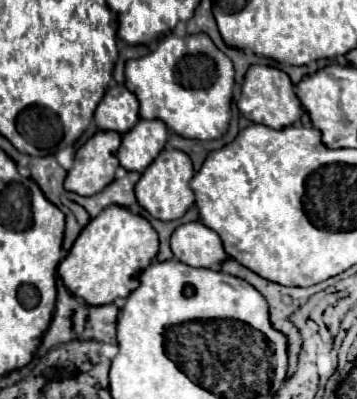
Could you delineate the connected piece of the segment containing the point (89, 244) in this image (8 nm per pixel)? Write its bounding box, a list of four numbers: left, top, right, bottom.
[58,205,158,307]

